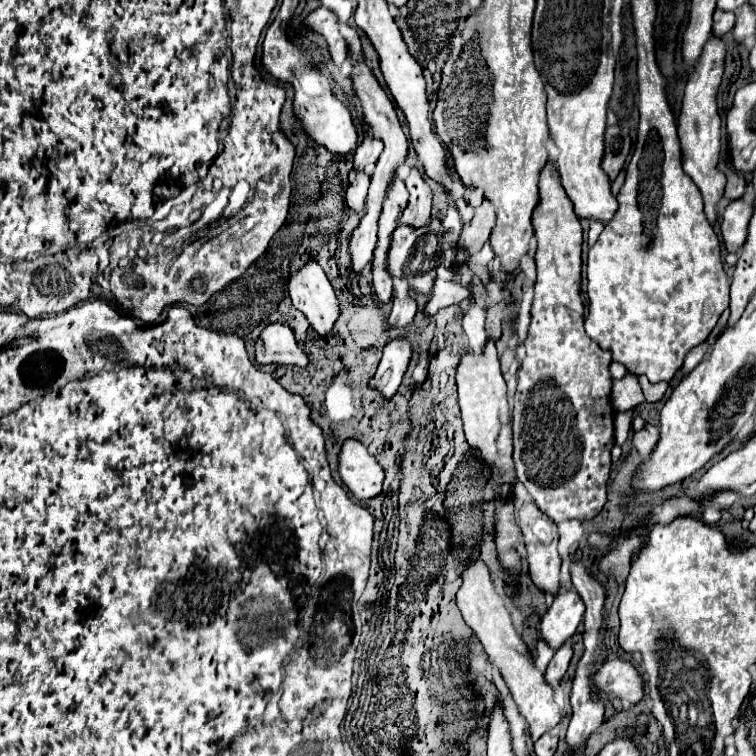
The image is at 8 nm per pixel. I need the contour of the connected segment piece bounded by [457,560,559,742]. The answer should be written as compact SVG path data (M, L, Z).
M481 560L469 562L461 574L461 580L463 580L463 584L457 592L457 606L463 614L463 620L481 640L481 644L489 656L489 662L501 670L507 686L513 694L515 704L519 706L521 714L525 716L525 720L529 724L531 740L535 742L545 732L553 730L559 724L559 706L553 702L553 690L545 682L543 674L535 668L533 656L529 654L525 642L515 632L511 618L509 618L509 612L505 608L505 600L493 588L485 562L481 562Z

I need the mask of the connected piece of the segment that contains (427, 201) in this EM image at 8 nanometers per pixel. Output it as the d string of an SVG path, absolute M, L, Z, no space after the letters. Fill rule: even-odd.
M413 168L407 178L407 190L409 190L409 202L403 210L401 224L407 226L423 226L429 222L431 216L431 188L423 180L423 176Z

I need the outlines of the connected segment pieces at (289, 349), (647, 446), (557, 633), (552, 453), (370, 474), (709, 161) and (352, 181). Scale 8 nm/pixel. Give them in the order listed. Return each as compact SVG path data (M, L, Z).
M271 322L261 330L255 342L255 360L259 364L307 364L307 354L297 348L293 330L287 324Z
M645 424L641 430L633 432L633 448L639 452L641 460L645 460L651 454L651 448L655 448L657 440L657 428L651 424Z
M577 592L557 594L551 608L539 620L539 636L553 650L559 650L575 634L583 612L585 604Z
M551 160L539 174L539 204L533 212L533 230L537 238L537 280L531 304L529 336L525 340L525 358L519 368L519 384L513 408L513 466L515 478L521 482L539 510L555 522L569 518L591 520L605 504L605 486L611 470L613 448L613 408L609 404L611 386L607 386L611 354L601 350L583 330L581 284L581 224L567 198L559 172Z
M347 438L339 452L339 476L359 500L373 498L381 492L383 470L367 448L355 438Z
M709 38L699 62L695 64L687 80L683 106L679 114L679 140L683 150L683 168L701 192L705 202L705 214L711 224L717 218L715 204L723 198L723 188L725 188L725 178L717 170L719 150L721 150L721 118L717 114L717 104L715 104L715 94L723 76L723 62L725 62L725 44L719 38Z
M351 170L349 172L349 188L347 188L347 194L345 194L345 202L353 212L363 210L367 188L369 188L369 176L365 172Z

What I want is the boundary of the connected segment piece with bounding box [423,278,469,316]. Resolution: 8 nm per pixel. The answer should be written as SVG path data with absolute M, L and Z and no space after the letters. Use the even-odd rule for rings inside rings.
M437 278L435 284L433 284L433 290L429 294L429 300L423 306L423 314L425 316L433 316L441 308L451 306L451 304L459 304L467 296L469 296L469 288L467 286L463 286L459 282L453 282L453 280Z

